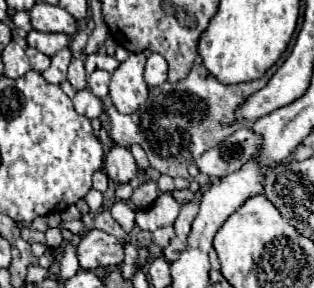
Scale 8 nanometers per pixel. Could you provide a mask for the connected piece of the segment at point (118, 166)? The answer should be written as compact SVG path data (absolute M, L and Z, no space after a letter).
M114 145L104 159L104 171L116 185L122 185L122 183L130 183L136 177L138 167L130 149Z

